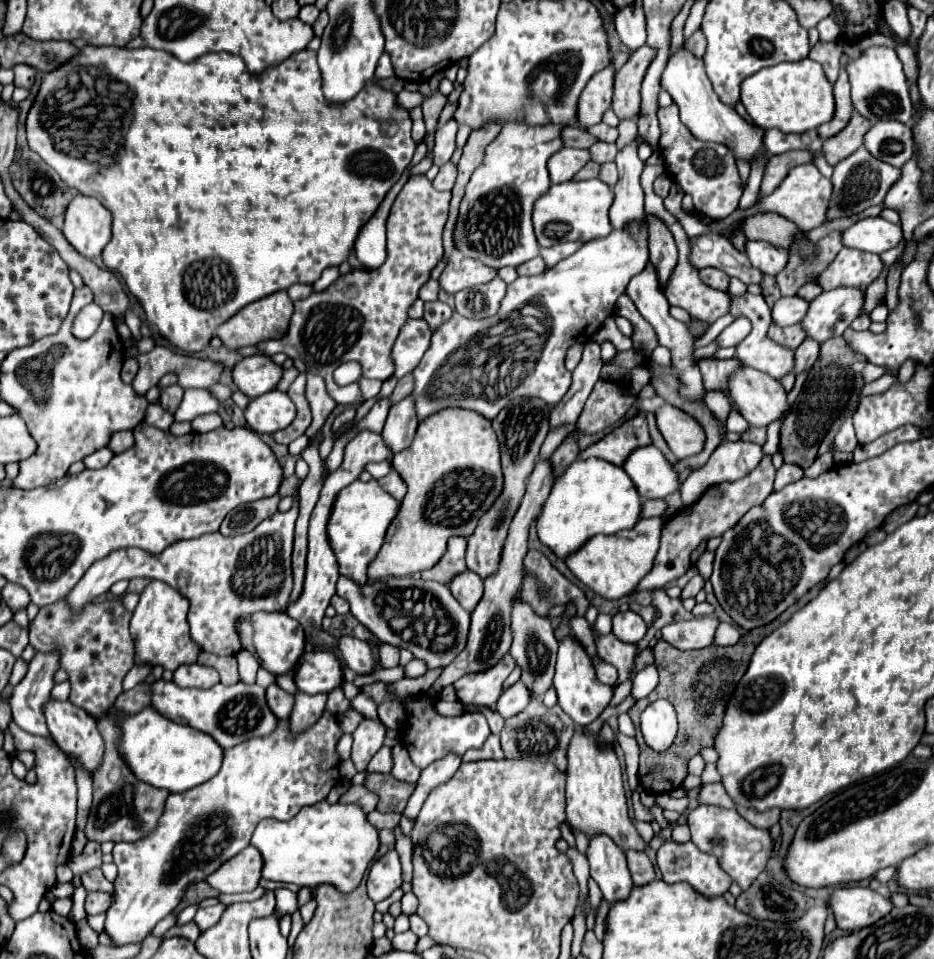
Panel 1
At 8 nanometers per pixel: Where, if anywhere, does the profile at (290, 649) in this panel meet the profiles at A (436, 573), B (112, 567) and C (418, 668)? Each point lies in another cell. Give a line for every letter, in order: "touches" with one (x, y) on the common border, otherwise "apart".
A: apart
B: touches (252, 614)
C: apart

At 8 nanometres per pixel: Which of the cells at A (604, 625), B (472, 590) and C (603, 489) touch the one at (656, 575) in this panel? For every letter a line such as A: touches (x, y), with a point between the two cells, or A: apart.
A: apart
B: apart
C: apart

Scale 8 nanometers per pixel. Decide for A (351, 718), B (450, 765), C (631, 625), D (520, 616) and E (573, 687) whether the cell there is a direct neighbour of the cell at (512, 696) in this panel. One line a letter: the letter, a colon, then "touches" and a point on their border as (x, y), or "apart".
A: apart
B: apart
C: apart
D: touches (527, 688)
E: apart

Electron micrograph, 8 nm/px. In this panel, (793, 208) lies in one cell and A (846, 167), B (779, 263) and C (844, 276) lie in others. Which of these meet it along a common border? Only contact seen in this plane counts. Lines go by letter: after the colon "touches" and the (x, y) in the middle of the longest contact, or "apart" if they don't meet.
A: touches (830, 200)
B: apart
C: apart

